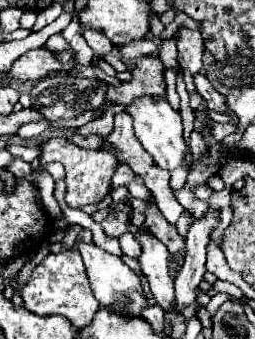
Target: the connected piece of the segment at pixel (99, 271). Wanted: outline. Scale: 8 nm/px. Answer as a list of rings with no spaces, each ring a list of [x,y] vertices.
[[[76,243],[78,251],[82,253],[86,271],[88,271],[88,279],[90,279],[90,287],[94,291],[94,297],[100,301],[102,307],[114,307],[114,311],[122,311],[122,315],[126,315],[128,319],[132,317],[140,317],[144,311],[144,291],[142,291],[142,283],[140,277],[116,255],[96,247],[96,245],[86,245],[86,243]]]

